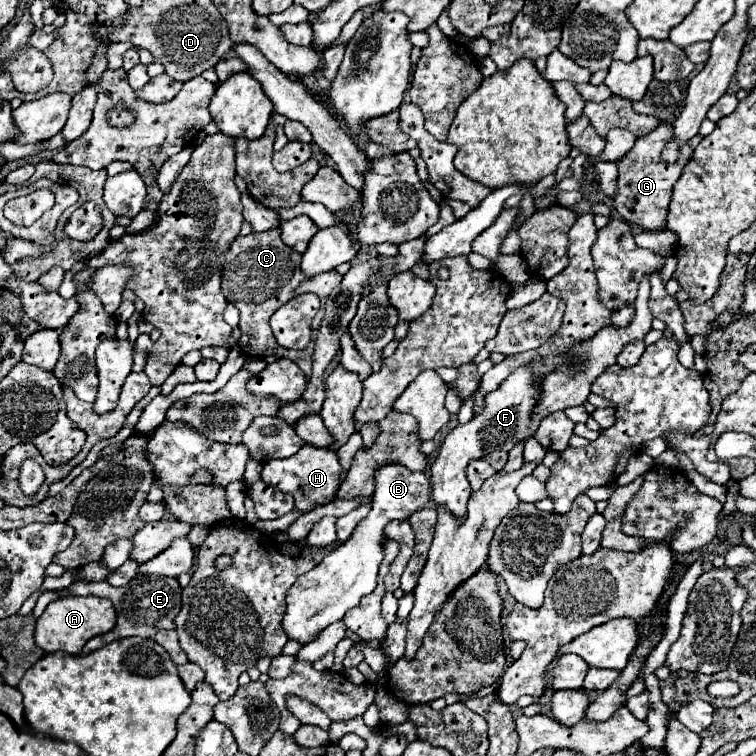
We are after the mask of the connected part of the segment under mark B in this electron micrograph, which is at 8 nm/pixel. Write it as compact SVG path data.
M398 462L376 468L374 474L374 494L366 520L354 528L350 540L338 544L332 552L328 552L318 566L310 572L298 576L296 584L292 584L290 594L286 596L286 616L284 616L284 632L288 638L298 640L302 644L314 640L320 630L344 618L344 614L354 608L362 596L370 594L376 588L378 566L384 560L384 528L394 520L408 520L410 514L426 508L430 504L430 480L426 472L414 472Z

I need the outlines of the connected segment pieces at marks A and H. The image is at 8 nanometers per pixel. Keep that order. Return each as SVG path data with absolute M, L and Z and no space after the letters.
M68 596L68 598L58 598L48 604L44 614L36 622L34 640L44 652L62 650L68 654L78 654L90 638L110 632L114 628L114 624L116 624L116 612L108 598Z
M310 444L302 446L294 456L286 460L266 462L262 470L262 480L272 488L278 488L280 492L290 494L294 498L294 510L300 514L310 512L320 504L332 502L340 488L340 476L342 476L342 464L338 460L338 454Z

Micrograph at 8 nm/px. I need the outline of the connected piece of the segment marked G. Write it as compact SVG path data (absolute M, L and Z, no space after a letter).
M660 124L654 132L648 136L642 136L636 140L634 148L618 160L618 192L612 198L614 210L630 224L638 224L648 230L664 230L666 228L666 212L672 196L672 186L680 178L684 164L690 160L694 148L702 140L702 136L694 136L688 144L680 148L680 158L676 164L668 166L660 162L660 152L666 146L666 142L672 138L672 126L670 124Z

